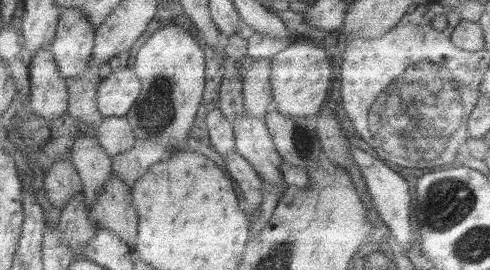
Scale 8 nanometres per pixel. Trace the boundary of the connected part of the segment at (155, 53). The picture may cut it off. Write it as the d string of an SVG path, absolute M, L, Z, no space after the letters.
M168 24L148 36L148 39L144 41L144 44L134 55L134 64L131 68L134 76L141 84L138 98L125 114L125 118L132 128L132 135L136 141L148 139L149 141L162 143L165 150L170 151L168 145L178 145L180 141L186 139L186 133L194 123L195 114L201 101L205 81L205 63L202 48L197 44L194 34L190 34L182 26Z

